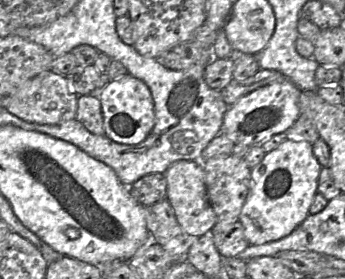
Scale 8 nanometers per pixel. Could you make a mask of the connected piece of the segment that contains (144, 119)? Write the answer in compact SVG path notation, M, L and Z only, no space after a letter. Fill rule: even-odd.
M127 73L112 80L98 97L107 138L128 145L139 144L147 138L155 125L155 110L151 91L145 82Z

